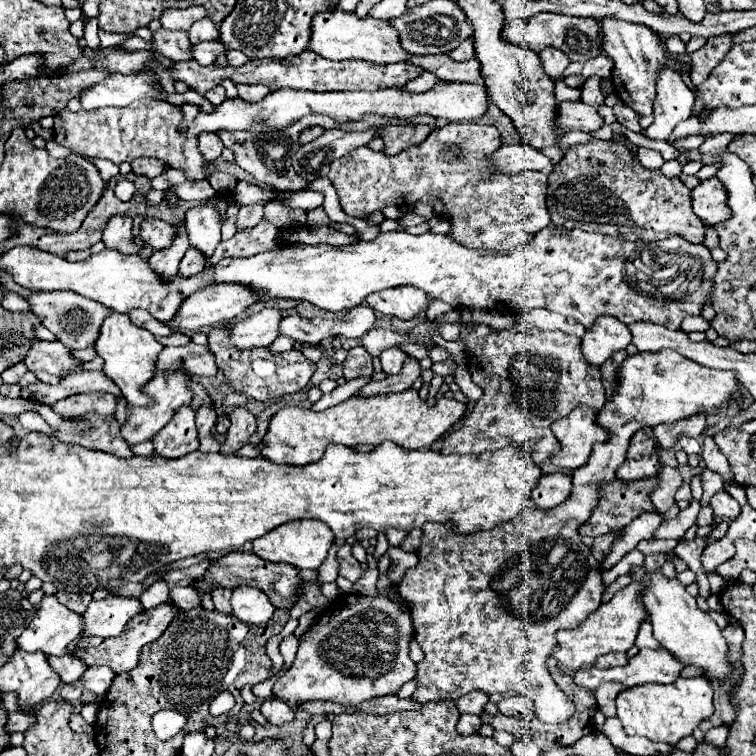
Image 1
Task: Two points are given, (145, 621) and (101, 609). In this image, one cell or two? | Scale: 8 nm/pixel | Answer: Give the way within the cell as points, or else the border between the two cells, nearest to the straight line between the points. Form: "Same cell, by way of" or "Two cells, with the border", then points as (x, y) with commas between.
Two cells, with the border (105, 639), (120, 636), (120, 634), (125, 630), (125, 627), (128, 625), (128, 622), (132, 618), (134, 618), (136, 614), (143, 612), (145, 609)

